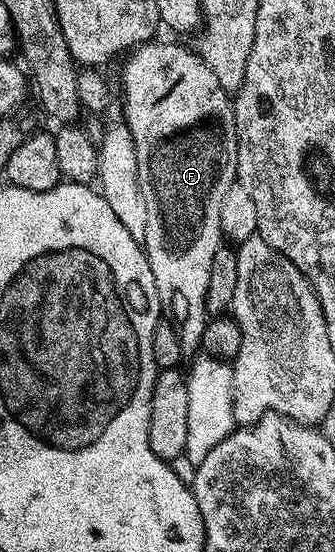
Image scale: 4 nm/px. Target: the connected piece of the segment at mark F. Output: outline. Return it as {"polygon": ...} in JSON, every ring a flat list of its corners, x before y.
{"polygon":[[153,39,147,45,141,45,131,54,132,57,124,65,124,114,122,120,127,125,130,135,134,139,136,158,138,159,138,183,140,194,146,203,146,235,142,242,144,253,150,263,150,271,154,275,154,287,160,296,160,304,166,310,167,316,180,333,182,351,185,355,192,355,201,348,200,340,204,328,209,321,206,311,206,286,210,284,210,262,214,260,214,251,222,247,222,234,218,211,222,211,222,198,230,187,237,184,236,160,238,159,238,139,236,138,236,110,229,90,222,87,218,75,200,58,200,54,191,48,183,49,172,41]]}

